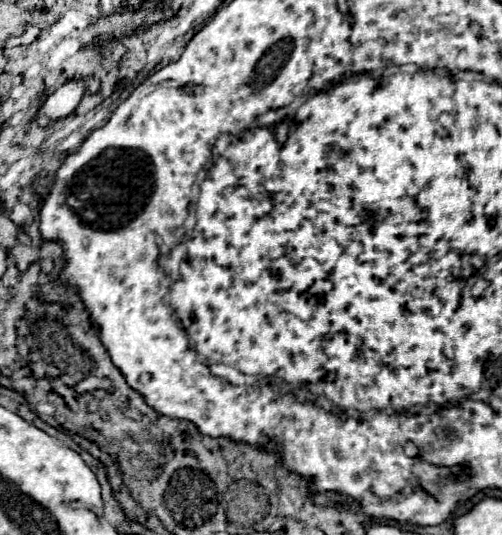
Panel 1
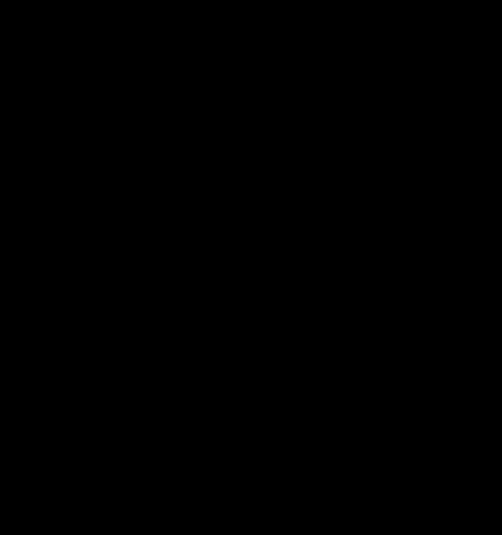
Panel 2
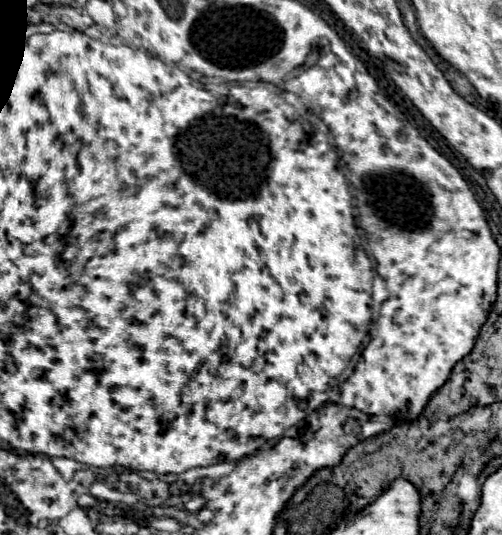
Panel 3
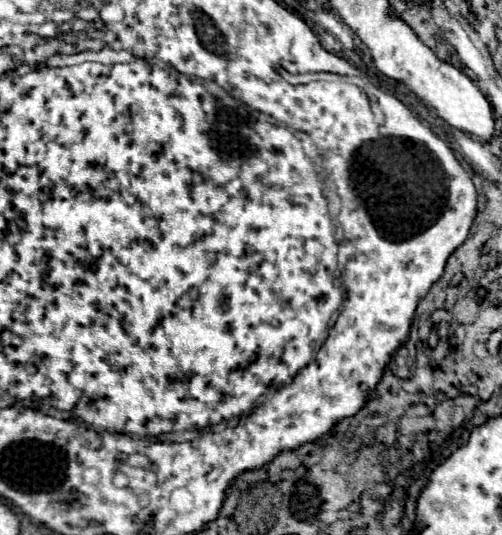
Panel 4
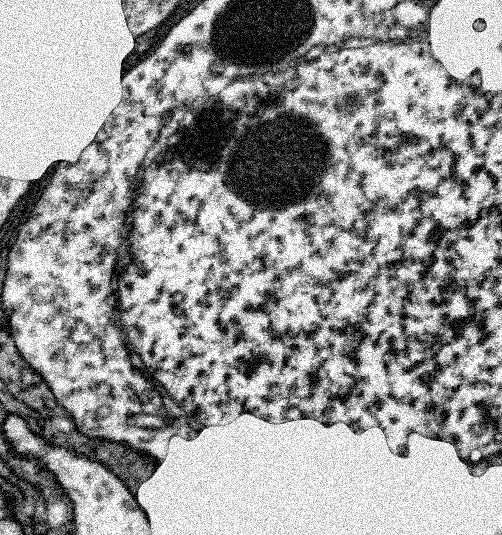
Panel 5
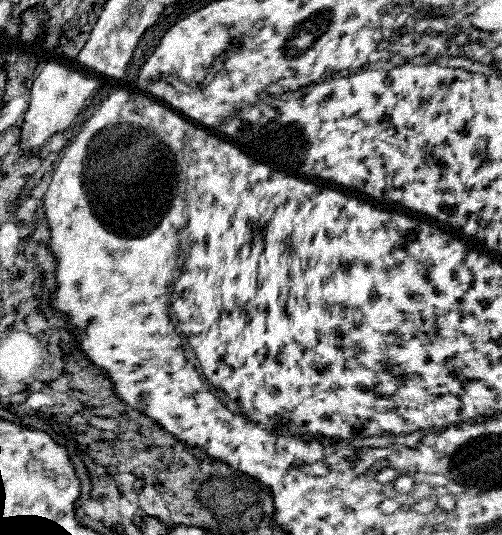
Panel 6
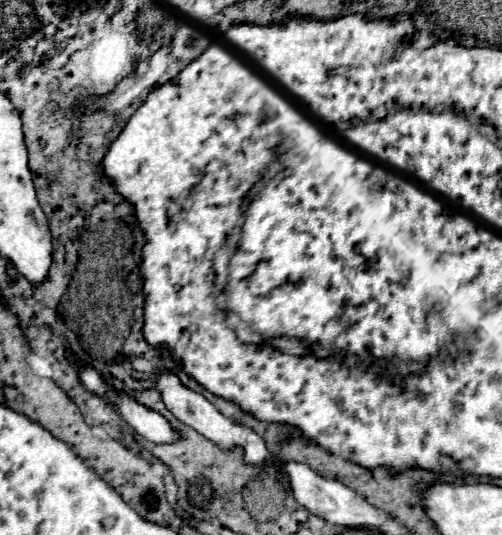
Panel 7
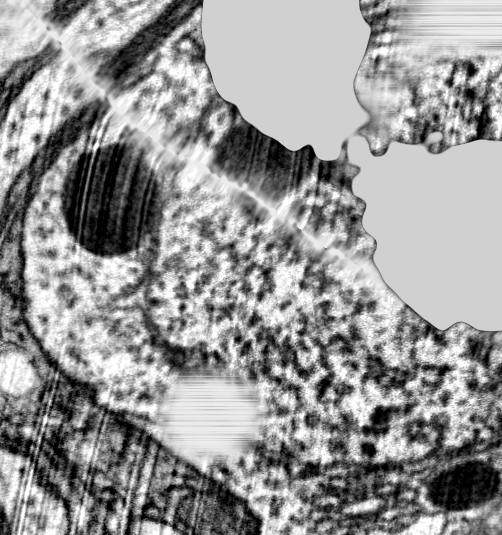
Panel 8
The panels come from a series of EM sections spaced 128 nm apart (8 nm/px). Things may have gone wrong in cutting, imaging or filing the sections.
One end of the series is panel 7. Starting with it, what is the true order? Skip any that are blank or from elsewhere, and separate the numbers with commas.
7, 1, 4, 6, 8, 3, 5

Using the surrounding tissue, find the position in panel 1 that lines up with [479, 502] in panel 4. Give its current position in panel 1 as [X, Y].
[31, 484]

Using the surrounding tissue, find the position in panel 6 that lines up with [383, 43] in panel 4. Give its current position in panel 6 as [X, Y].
[108, 61]

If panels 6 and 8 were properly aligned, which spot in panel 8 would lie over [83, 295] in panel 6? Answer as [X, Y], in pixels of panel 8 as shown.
[71, 311]

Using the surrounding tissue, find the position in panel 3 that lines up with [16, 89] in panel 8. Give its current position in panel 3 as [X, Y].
[483, 102]

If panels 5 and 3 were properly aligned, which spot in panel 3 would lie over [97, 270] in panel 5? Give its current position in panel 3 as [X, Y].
[406, 270]

